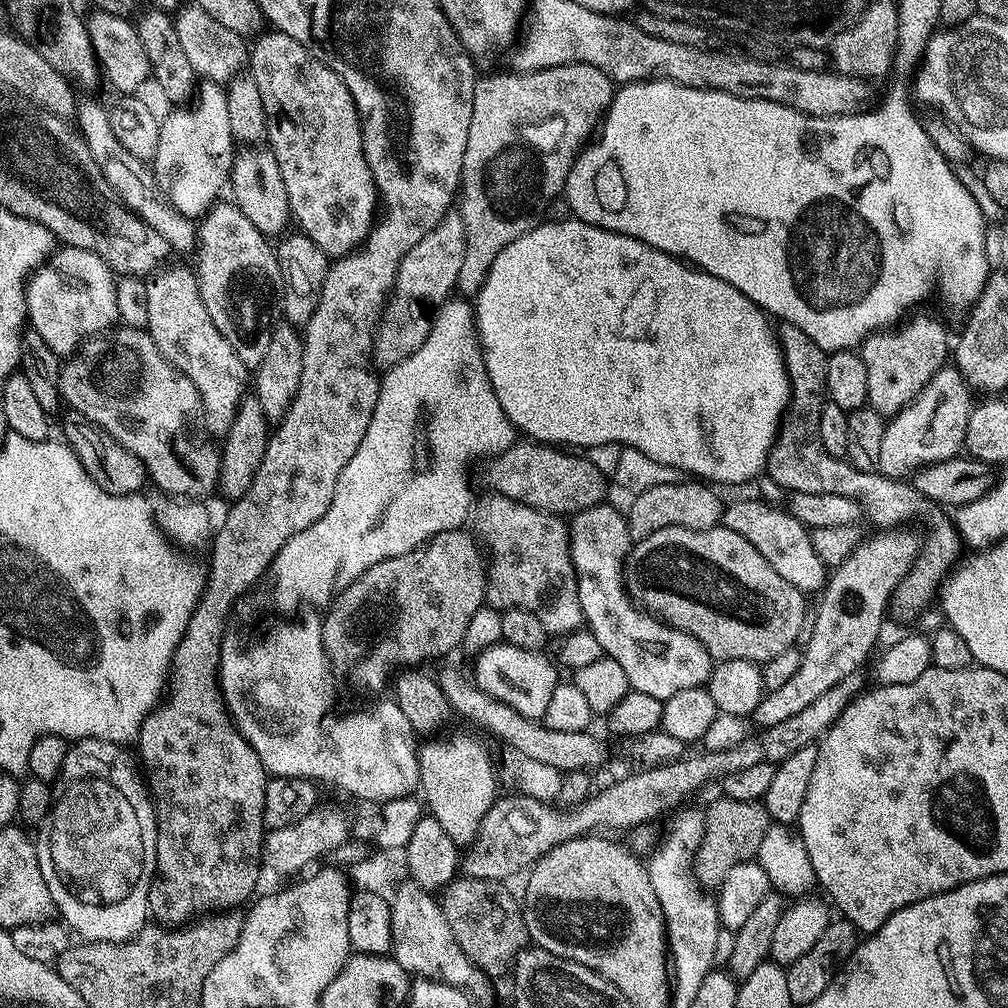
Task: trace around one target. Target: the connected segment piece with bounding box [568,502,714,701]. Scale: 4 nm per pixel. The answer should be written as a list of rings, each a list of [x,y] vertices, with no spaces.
[[[601,502],[594,504],[589,508],[583,508],[580,512],[575,513],[571,517],[568,524],[568,547],[572,550],[572,566],[576,571],[576,590],[578,592],[578,602],[580,609],[584,615],[584,624],[587,631],[594,634],[594,638],[598,638],[600,643],[600,651],[605,656],[609,656],[614,662],[618,662],[618,666],[622,666],[622,671],[626,674],[628,679],[629,689],[633,692],[641,692],[642,694],[650,694],[650,698],[658,698],[659,700],[669,700],[674,694],[678,694],[678,690],[690,690],[691,688],[698,688],[708,683],[708,676],[711,674],[714,661],[708,651],[702,646],[702,642],[698,642],[698,638],[694,638],[690,634],[686,634],[682,630],[672,627],[671,624],[665,624],[662,620],[657,620],[651,612],[645,612],[639,604],[636,604],[628,597],[628,592],[624,588],[622,579],[622,567],[624,564],[624,557],[626,555],[626,545],[629,543],[630,537],[628,535],[628,522],[623,511],[620,512],[614,505],[608,504],[609,502]]]

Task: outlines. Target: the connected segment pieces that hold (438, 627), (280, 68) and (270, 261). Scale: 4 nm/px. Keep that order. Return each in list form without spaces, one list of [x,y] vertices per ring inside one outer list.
[[[451,528],[449,532],[437,532],[435,536],[431,536],[416,548],[410,549],[409,552],[398,554],[397,556],[390,556],[385,560],[377,561],[376,564],[369,564],[363,572],[353,575],[349,580],[352,581],[350,581],[344,589],[341,587],[339,591],[331,597],[330,603],[327,605],[327,607],[329,606],[328,613],[323,613],[322,642],[324,643],[324,654],[328,657],[328,662],[333,673],[335,673],[339,679],[341,676],[342,679],[349,680],[356,688],[365,688],[368,692],[376,692],[387,680],[389,683],[394,670],[403,669],[405,666],[423,665],[423,660],[428,659],[430,656],[444,656],[456,643],[459,645],[461,641],[463,641],[464,631],[470,622],[470,618],[481,608],[486,600],[484,595],[486,556],[471,531]]]
[[[261,31],[255,37],[257,40],[251,41],[246,64],[262,93],[262,110],[266,110],[266,144],[278,162],[278,174],[282,174],[286,186],[291,219],[300,223],[297,224],[299,231],[310,237],[328,257],[343,256],[367,236],[378,212],[376,183],[364,157],[354,98],[350,90],[346,90],[346,82],[306,50],[306,46],[294,42],[294,38],[285,32],[267,31]]]
[[[216,202],[199,217],[194,271],[210,322],[218,326],[218,334],[230,342],[245,366],[255,366],[266,354],[275,316],[282,304],[284,283],[276,249],[271,243],[268,245],[269,237],[257,230],[235,203],[227,203]]]

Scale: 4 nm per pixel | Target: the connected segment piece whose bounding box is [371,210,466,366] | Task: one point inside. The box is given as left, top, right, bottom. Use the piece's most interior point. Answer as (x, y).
(427, 272)

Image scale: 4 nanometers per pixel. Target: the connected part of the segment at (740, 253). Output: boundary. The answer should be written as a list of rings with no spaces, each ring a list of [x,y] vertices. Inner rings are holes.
[[[633,80],[615,89],[602,116],[598,135],[573,162],[562,194],[567,198],[568,211],[575,219],[638,238],[702,272],[730,282],[730,286],[746,294],[746,298],[755,302],[769,317],[777,316],[777,321],[798,326],[798,330],[802,330],[802,334],[810,337],[826,354],[852,350],[863,344],[873,332],[895,325],[915,300],[930,295],[932,276],[954,307],[967,309],[979,296],[990,275],[988,244],[984,241],[984,212],[972,197],[971,190],[956,177],[952,169],[955,167],[938,151],[936,143],[928,136],[927,127],[923,123],[920,125],[911,106],[900,96],[892,96],[877,108],[871,108],[847,112],[844,116],[811,116],[778,102],[742,98],[722,90],[682,86],[673,80]]]

